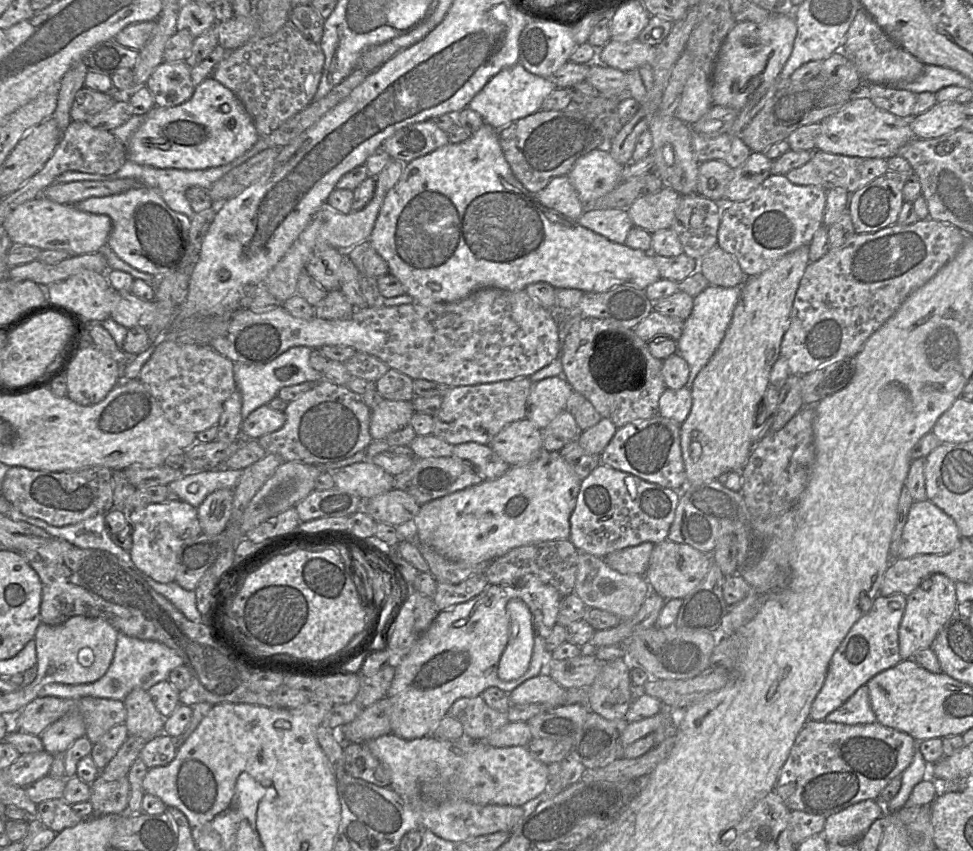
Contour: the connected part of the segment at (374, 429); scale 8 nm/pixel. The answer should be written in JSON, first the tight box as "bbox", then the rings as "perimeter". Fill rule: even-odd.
{"bbox":[370,399,415,440],"perimeter":[[[384,399],[371,410],[370,434],[373,440],[384,440],[390,433],[410,425],[415,410],[411,401]]]}

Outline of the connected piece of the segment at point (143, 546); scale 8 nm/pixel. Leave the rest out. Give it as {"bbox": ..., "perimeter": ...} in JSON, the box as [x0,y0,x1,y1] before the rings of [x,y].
{"bbox":[128,500,202,582],"perimeter":[[[181,500],[152,503],[128,512],[128,518],[133,540],[129,553],[136,567],[157,582],[175,581],[180,549],[187,540],[202,534],[197,508]]]}

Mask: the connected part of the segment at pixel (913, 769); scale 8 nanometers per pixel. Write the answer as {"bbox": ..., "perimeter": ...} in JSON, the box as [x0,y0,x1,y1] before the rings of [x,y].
{"bbox":[886,742,929,813],"perimeter":[[[917,742],[910,765],[901,774],[901,786],[894,798],[886,805],[886,813],[895,812],[907,804],[914,786],[929,775],[928,763],[924,760]]]}

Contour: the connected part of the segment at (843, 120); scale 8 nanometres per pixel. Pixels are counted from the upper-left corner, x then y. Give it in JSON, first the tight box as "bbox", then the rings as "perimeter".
{"bbox":[815,96,915,160],"perimeter":[[[853,96],[840,110],[820,122],[821,132],[815,139],[815,148],[838,155],[887,160],[915,137],[909,123],[910,119],[879,109],[865,96]]]}

